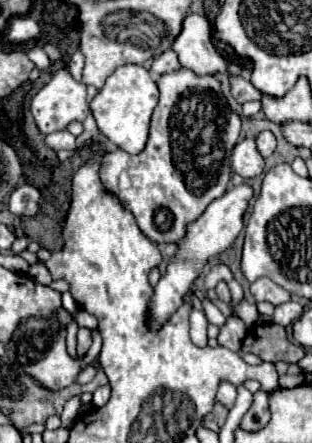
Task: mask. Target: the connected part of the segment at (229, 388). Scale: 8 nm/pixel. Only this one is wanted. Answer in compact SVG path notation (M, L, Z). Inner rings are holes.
M221 383L219 385L219 391L217 391L217 401L221 405L225 405L227 409L231 409L235 405L235 397L237 397L237 391L231 383Z

